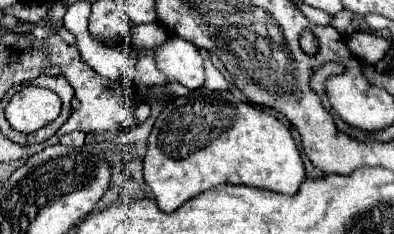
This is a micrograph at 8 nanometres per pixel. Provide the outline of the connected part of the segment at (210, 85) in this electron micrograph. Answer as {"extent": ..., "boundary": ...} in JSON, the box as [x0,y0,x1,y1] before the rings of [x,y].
{"extent":[200,48,230,90],"boundary":[[[200,48],[200,56],[204,60],[204,70],[206,70],[206,82],[204,82],[204,86],[208,90],[230,90],[230,84],[224,80],[224,76],[220,74],[220,70],[214,68],[214,64],[210,60],[210,52],[204,50],[204,48]]]}

